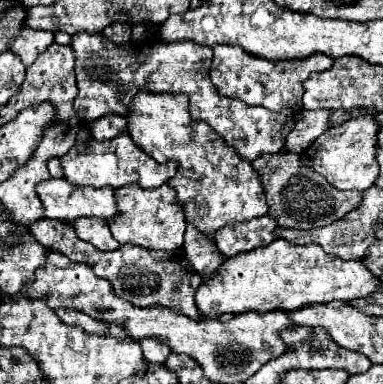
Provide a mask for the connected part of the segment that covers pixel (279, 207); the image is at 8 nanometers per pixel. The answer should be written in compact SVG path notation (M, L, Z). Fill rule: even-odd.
M282 151L282 153L276 153L274 157L258 157L258 161L254 161L252 167L262 177L266 203L270 207L268 215L278 217L278 223L288 229L326 227L342 219L346 213L354 211L364 197L360 191L346 193L346 191L334 189L322 175L302 165L300 155L294 155L294 153Z

